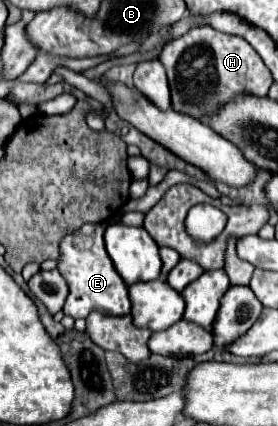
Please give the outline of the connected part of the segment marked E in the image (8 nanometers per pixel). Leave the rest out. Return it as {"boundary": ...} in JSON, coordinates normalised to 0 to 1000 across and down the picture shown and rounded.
{"boundary":[[[371,523],[299,528],[219,566],[219,603],[212,603],[212,641],[248,669],[248,692],[227,716],[227,735],[277,744],[313,744],[327,730],[385,735],[385,739],[464,739],[471,711],[457,692],[457,669],[428,650],[406,627],[399,603],[378,589],[371,570]]]}

